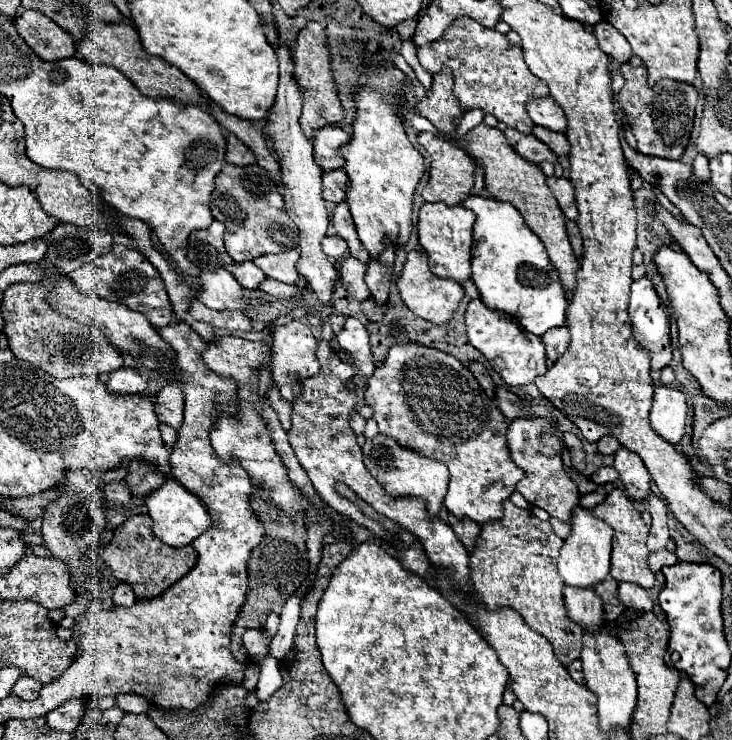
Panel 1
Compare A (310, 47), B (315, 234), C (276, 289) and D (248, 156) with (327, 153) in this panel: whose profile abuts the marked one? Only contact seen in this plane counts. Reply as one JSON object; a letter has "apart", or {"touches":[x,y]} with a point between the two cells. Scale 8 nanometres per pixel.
{"A":{"touches":[324,127]},"B":{"touches":[314,159]},"C":"apart","D":"apart"}

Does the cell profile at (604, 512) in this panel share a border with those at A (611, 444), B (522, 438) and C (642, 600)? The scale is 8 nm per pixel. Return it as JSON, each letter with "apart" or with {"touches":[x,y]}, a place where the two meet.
{"A":"apart","B":"apart","C":{"touches":[635,583]}}

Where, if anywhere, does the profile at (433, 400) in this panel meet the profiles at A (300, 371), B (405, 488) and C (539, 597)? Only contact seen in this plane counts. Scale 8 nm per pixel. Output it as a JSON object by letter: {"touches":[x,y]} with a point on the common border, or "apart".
{"A":"apart","B":{"touches":[423,455]},"C":{"touches":[502,514]}}

